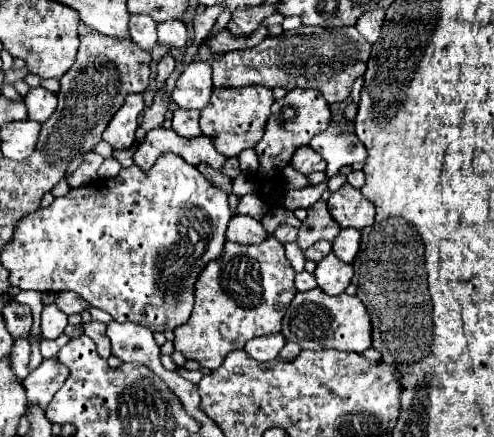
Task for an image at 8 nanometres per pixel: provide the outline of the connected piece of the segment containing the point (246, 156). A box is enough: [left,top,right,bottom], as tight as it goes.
[239,150,259,172]

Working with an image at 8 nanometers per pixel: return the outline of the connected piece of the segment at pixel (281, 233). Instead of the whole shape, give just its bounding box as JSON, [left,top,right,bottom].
[273,224,297,244]

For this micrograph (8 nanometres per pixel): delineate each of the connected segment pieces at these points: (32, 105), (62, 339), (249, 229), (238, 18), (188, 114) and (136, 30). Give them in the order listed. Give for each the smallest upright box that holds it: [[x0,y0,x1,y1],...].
[[25,86,57,124],[41,334,69,358],[227,216,269,244],[227,6,275,34],[173,108,201,138],[129,16,157,52]]

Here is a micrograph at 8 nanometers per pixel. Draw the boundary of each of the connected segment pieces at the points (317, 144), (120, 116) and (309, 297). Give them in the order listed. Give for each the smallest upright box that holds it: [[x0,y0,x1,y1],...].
[[309,128,367,178],[103,94,143,150],[281,288,371,352]]

